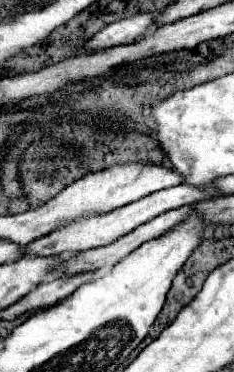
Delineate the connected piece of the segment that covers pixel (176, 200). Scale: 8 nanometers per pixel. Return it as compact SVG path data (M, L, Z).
M179 184L179 186L173 186L173 188L167 188L167 190L159 190L159 192L153 192L149 194L147 198L141 198L137 202L131 202L123 208L117 208L109 214L97 214L97 216L89 216L89 218L83 218L83 220L75 220L47 236L41 236L37 240L33 240L31 244L27 244L23 250L27 256L59 256L59 254L65 254L65 252L83 252L83 250L91 250L91 248L99 248L99 246L107 246L111 242L115 242L117 238L121 238L123 234L135 230L137 226L153 220L155 216L167 212L167 210L173 210L173 208L179 208L179 206L189 206L193 202L199 202L199 200L207 200L211 198L213 192L205 192L201 188L193 188L193 186L187 186L187 184Z

